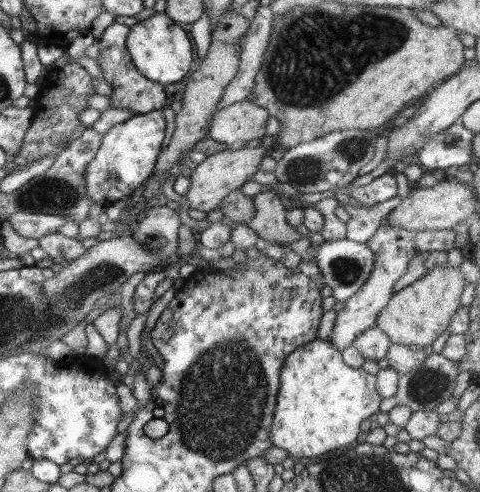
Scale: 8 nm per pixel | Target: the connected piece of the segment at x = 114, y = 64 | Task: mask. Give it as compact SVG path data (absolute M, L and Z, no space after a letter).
M115 22L107 27L99 38L101 56L96 60L101 65L105 81L114 89L114 94L108 97L112 108L125 108L133 112L134 115L148 114L153 110L163 110L167 96L165 86L143 77L143 74L140 74L139 70L135 68L126 46L129 32L131 32L130 26Z

